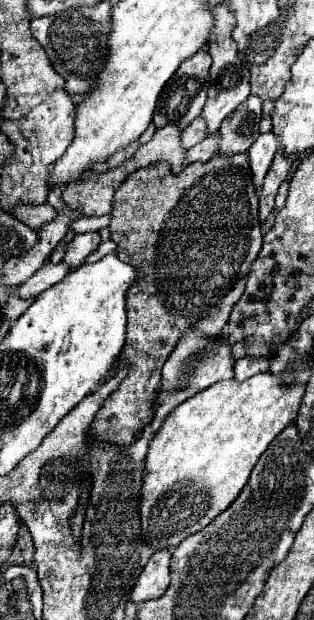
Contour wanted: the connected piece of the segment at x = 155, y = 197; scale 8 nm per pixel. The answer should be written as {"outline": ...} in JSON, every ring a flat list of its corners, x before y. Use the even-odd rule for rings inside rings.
{"outline":[[234,154,232,158,222,158,216,156,212,160,208,160,206,164,190,164,186,166,180,174,170,174,166,164,156,164,144,170,138,170,136,174,128,176,126,182,116,190,114,194,114,206,110,212,110,238,112,242,116,242,116,256,124,262,128,262,130,266,136,268,138,278,134,280,134,284,130,286,130,290,126,292,126,310,128,310,128,334,126,334,126,346,122,348,122,358,118,360,120,364,128,364,128,376,118,384,118,388,104,400,104,406,100,406,98,414,92,420,92,426,88,430,88,438,94,438,98,442,106,442,106,444,130,444,138,438,138,434,142,434,142,428,148,426,152,422,152,408,160,390,160,378,162,378,162,366,168,360,168,356,172,354,172,350,176,348,178,340,182,338,182,332,186,332,188,328,192,328,192,324,196,324,198,320,206,318,210,314,210,310,232,290,234,282,238,282,240,278,246,278,250,272,250,264,256,260,260,248,262,248,262,228,260,228,260,220,258,220,258,194,254,190,252,184,252,174,250,174,250,166,248,166,248,156,246,154]]}

